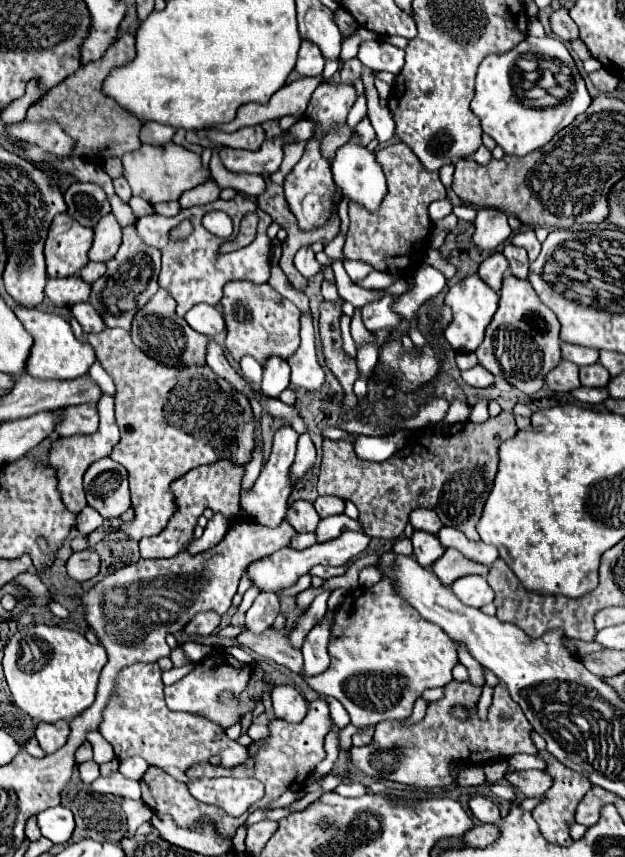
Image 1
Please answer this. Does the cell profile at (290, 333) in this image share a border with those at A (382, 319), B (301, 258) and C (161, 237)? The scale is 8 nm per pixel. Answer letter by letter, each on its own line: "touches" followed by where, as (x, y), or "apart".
A: apart
B: apart
C: touches (239, 280)

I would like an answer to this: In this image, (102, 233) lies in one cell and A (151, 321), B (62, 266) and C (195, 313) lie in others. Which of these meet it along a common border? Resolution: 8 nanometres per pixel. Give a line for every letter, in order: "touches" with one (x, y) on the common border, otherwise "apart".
A: apart
B: touches (90, 248)
C: apart

